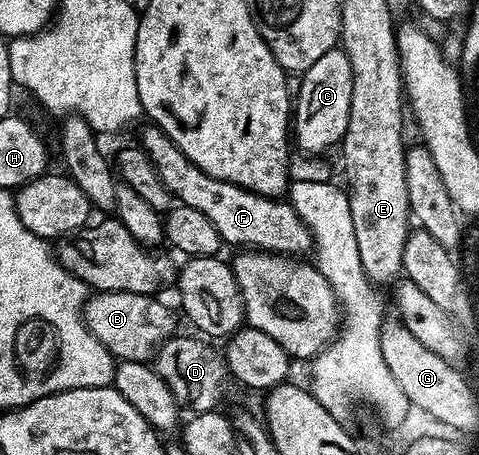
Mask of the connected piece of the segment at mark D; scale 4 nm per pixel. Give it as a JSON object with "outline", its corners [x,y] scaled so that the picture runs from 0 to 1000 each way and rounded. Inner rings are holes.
{"outline":[[[363,741],[342,752],[324,780],[324,811],[332,826],[357,853],[372,886],[397,892],[403,910],[422,910],[434,901],[455,899],[478,857],[482,824],[459,767],[434,749],[411,743]]]}

